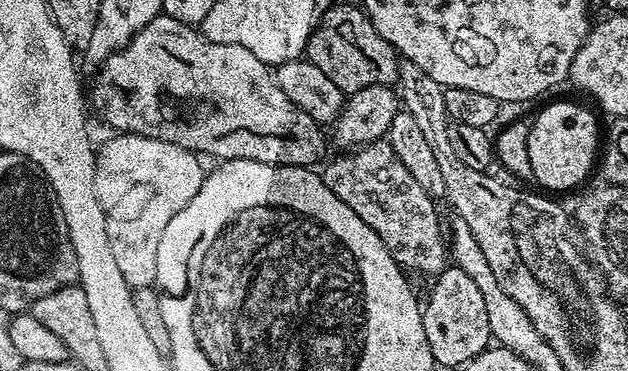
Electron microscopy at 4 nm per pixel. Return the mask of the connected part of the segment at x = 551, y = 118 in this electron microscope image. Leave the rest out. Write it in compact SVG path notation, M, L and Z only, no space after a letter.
M557 100L554 104L547 105L538 116L532 117L531 138L527 138L527 155L531 158L533 180L550 188L545 189L550 193L565 192L568 188L583 183L585 175L592 168L594 171L595 161L599 156L599 140L597 144L594 109L589 108L572 104L569 100Z

